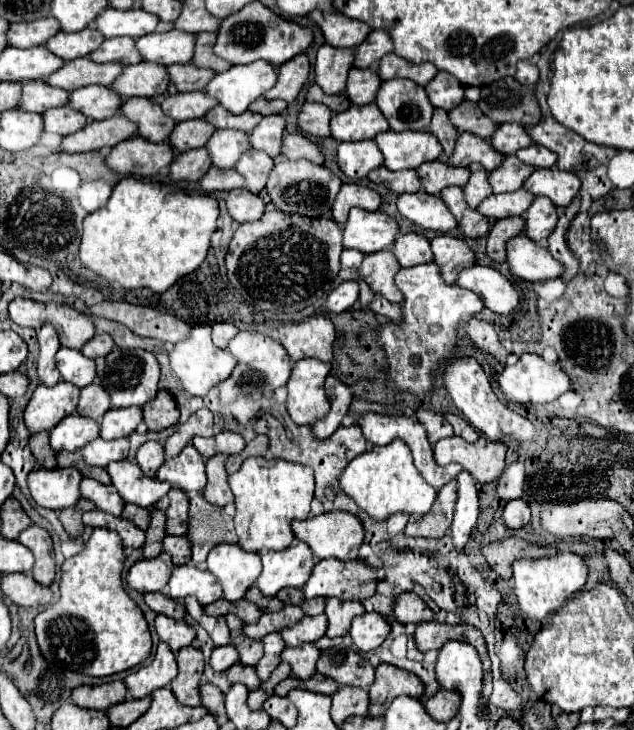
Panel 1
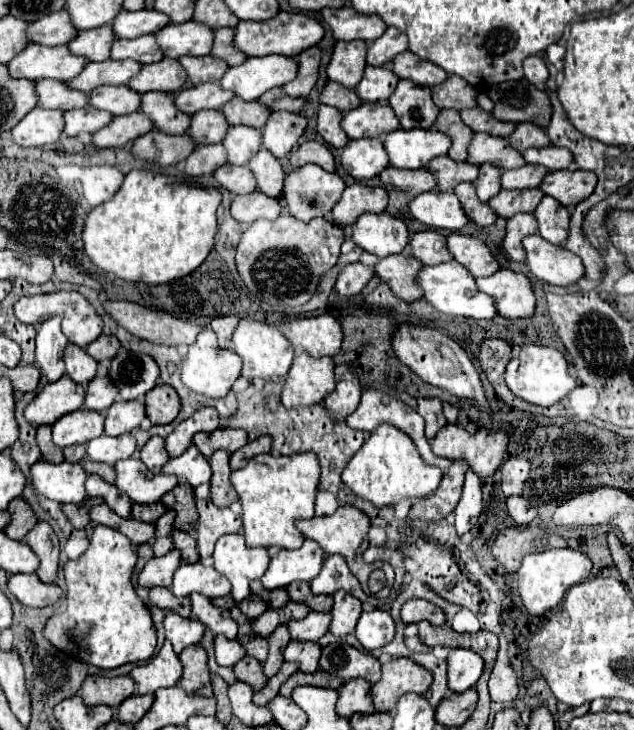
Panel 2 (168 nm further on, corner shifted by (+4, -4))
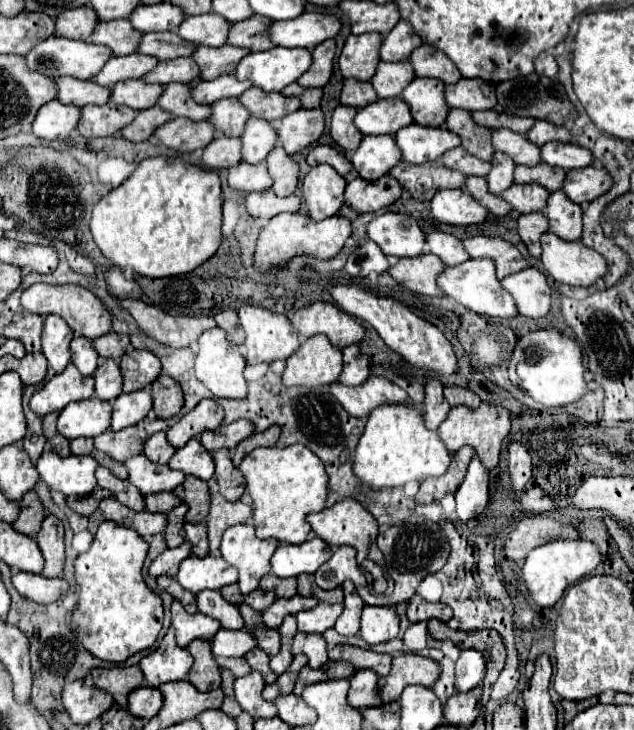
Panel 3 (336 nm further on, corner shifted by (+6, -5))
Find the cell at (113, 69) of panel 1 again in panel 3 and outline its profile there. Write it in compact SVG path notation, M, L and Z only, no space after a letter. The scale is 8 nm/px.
M127 55L127 57L111 57L103 69L91 77L93 83L101 85L101 87L113 87L119 81L127 81L127 79L141 79L145 73L149 73L159 61L151 59L147 55Z

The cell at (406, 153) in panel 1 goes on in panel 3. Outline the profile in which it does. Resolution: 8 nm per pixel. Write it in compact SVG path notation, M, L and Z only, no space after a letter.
M413 123L395 133L395 143L403 161L419 165L425 161L435 161L445 151L459 147L459 137L441 127L423 127Z

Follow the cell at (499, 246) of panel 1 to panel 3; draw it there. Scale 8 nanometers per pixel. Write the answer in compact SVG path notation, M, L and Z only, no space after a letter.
M527 213L517 219L517 233L533 259L539 259L541 255L539 235L543 235L545 231L547 231L547 217L543 213Z

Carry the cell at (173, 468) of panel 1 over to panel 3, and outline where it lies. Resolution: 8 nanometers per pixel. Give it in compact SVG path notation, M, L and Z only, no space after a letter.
M191 439L185 447L177 449L169 461L169 467L183 471L185 475L193 475L197 479L203 479L203 481L211 479L215 473L211 453L205 451L197 439Z

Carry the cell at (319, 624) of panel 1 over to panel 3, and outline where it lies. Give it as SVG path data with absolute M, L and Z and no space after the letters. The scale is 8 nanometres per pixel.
M319 603L311 611L299 611L295 615L297 617L297 629L301 633L323 633L335 625L341 611L343 611L343 603L335 603L335 605Z

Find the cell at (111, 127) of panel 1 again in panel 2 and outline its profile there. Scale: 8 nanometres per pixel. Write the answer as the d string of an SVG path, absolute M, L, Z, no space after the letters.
M135 112L127 116L117 116L111 124L107 124L103 130L93 134L93 144L97 148L115 148L115 146L127 146L141 134L153 130L153 122L145 118L145 114Z

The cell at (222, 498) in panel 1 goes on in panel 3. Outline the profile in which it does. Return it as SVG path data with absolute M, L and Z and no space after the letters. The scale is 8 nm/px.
M227 449L215 451L213 461L215 461L215 479L219 483L219 493L227 501L237 501L245 491L245 483L239 469L233 467L229 451Z

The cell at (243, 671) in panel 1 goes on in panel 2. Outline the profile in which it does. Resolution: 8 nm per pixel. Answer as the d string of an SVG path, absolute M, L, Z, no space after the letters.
M245 656L239 664L235 664L233 670L235 670L235 676L243 682L249 682L253 690L261 690L267 684L267 678L263 674L263 664L259 664L249 656Z

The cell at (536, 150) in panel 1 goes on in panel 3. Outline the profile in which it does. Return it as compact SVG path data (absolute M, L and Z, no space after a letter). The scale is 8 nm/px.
M547 143L541 147L541 161L569 171L591 165L591 151L573 143Z

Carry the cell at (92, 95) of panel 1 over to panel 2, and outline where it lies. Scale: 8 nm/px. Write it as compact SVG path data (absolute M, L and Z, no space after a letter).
M99 86L91 92L91 106L107 110L113 116L131 114L141 106L141 94L129 90L129 86Z

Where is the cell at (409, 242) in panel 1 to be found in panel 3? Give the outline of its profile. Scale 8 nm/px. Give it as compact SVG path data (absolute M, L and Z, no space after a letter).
M433 231L425 237L425 243L427 243L427 251L437 255L443 261L443 265L451 267L469 259L469 255L463 251L463 243L455 235Z

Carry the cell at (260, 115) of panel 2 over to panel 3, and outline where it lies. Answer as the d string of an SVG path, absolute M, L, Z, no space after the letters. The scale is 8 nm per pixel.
M249 87L241 97L237 97L237 101L253 117L265 119L269 123L299 109L299 101L295 97L289 99L289 97L283 97L281 93L265 93L265 91L259 91L259 87Z

